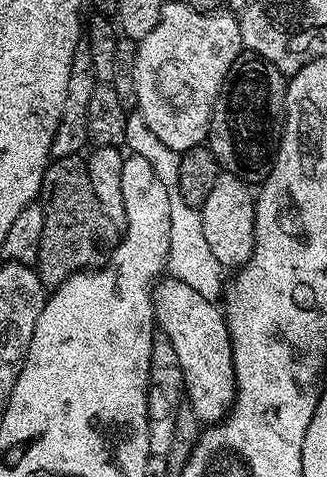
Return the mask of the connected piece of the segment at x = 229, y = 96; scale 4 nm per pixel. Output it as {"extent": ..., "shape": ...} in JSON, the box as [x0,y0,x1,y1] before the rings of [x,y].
{"extent":[207,54,286,186],"shape":[[[252,54],[238,59],[227,74],[223,86],[217,95],[217,101],[211,114],[207,147],[212,150],[218,165],[224,171],[239,177],[250,186],[260,185],[268,178],[277,161],[277,148],[281,144],[281,132],[285,129],[285,89],[286,73],[280,72],[271,62]]]}

